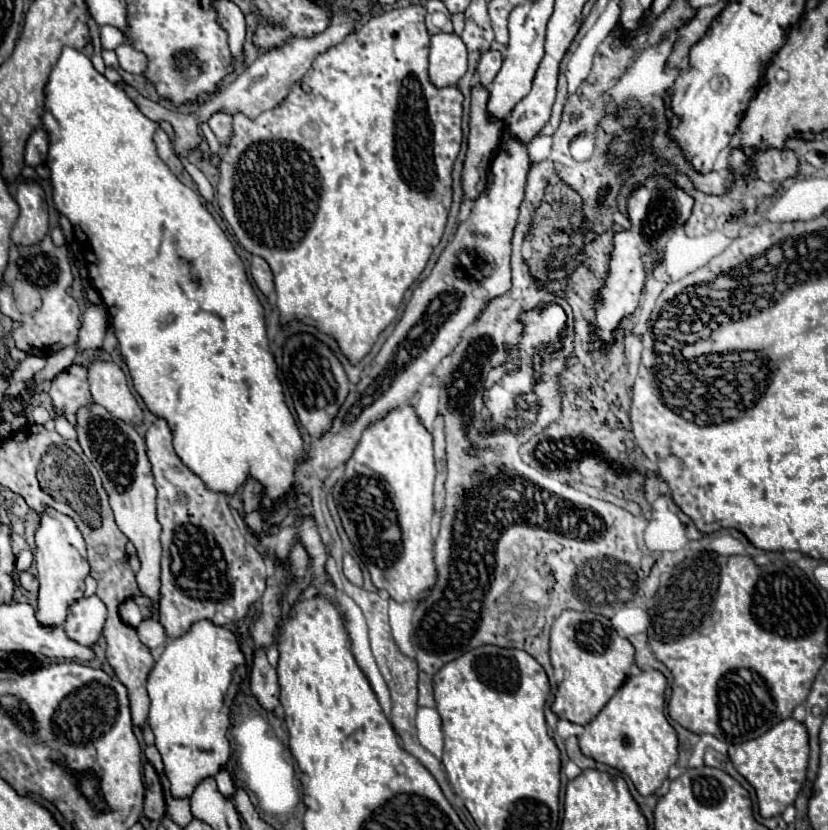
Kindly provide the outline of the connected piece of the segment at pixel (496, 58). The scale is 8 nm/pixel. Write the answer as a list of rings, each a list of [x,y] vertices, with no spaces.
[[[486,51],[486,53],[480,57],[478,67],[476,67],[480,85],[482,85],[482,87],[488,87],[488,85],[494,81],[494,77],[496,77],[496,73],[498,73],[500,67],[502,67],[502,53]]]

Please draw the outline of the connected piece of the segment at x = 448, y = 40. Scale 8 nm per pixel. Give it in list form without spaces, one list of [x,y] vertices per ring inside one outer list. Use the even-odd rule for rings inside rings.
[[[454,33],[432,35],[430,43],[430,67],[428,75],[432,85],[438,89],[456,85],[458,79],[466,73],[466,45]]]

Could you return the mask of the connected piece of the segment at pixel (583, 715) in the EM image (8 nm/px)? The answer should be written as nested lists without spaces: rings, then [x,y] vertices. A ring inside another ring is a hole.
[[[564,611],[550,631],[550,659],[554,667],[562,667],[564,671],[552,711],[558,719],[588,725],[626,681],[634,663],[634,647],[616,633],[610,619],[604,615]]]

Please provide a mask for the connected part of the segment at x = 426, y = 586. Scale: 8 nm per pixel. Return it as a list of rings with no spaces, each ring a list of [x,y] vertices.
[[[406,405],[406,407],[398,407],[398,409],[390,409],[382,419],[374,421],[368,425],[368,429],[362,433],[352,457],[346,461],[346,471],[344,471],[344,477],[336,481],[336,485],[332,487],[332,497],[334,497],[334,503],[336,503],[336,509],[338,509],[338,515],[340,515],[340,521],[342,521],[342,527],[348,535],[348,539],[354,543],[354,549],[360,557],[360,561],[368,567],[370,571],[370,577],[372,577],[372,583],[378,587],[378,589],[386,589],[390,593],[390,597],[394,601],[420,601],[420,599],[426,599],[430,595],[430,589],[434,587],[434,581],[436,581],[436,569],[434,569],[434,539],[432,539],[432,515],[434,515],[434,495],[432,495],[432,489],[434,489],[434,479],[436,479],[436,467],[434,467],[434,451],[432,451],[432,435],[428,433],[428,429],[422,425],[422,421],[418,419],[416,411],[412,405]]]

